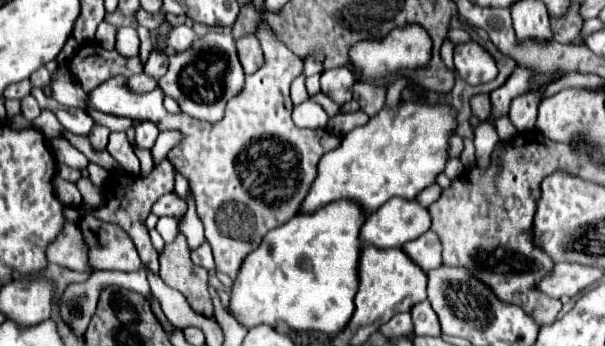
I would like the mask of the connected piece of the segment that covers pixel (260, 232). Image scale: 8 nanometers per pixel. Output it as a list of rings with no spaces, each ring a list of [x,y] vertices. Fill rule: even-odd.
[[[265,19],[259,21],[255,37],[261,43],[265,63],[259,71],[245,77],[243,89],[227,101],[225,117],[217,123],[197,121],[185,113],[165,113],[165,95],[161,89],[135,93],[127,85],[129,79],[121,75],[111,77],[87,95],[91,109],[139,121],[155,121],[159,129],[179,129],[185,133],[185,139],[169,151],[167,159],[189,179],[197,201],[197,215],[205,225],[205,239],[211,243],[217,271],[227,273],[231,279],[235,279],[241,261],[257,249],[267,231],[281,227],[297,215],[317,175],[321,155],[341,143],[341,139],[327,129],[299,131],[293,125],[289,85],[303,73],[303,61],[295,53],[289,53],[289,47],[273,33]]]

